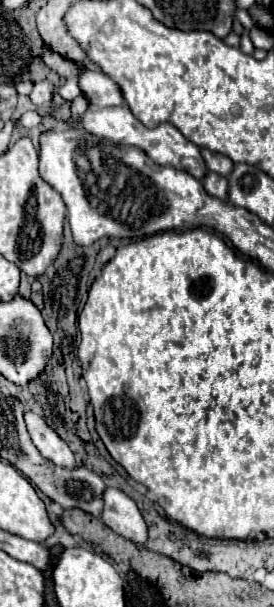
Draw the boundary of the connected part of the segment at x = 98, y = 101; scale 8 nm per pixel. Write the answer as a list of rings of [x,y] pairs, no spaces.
[[[89,68],[85,74],[79,76],[79,88],[87,96],[89,104],[93,104],[97,108],[123,104],[123,96],[121,96],[117,84],[97,68]]]

